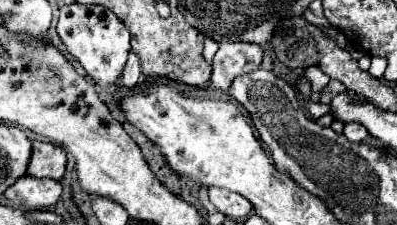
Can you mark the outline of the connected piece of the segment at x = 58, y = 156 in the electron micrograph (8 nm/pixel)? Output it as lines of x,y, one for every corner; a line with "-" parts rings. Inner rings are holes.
33,141
26,174
37,178
61,179
65,173
65,163
65,151
59,145

